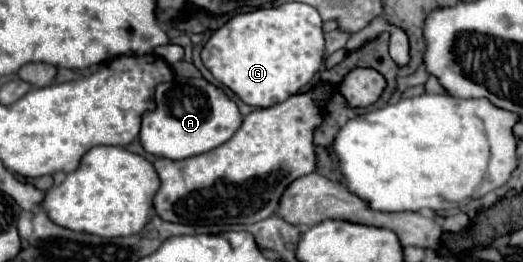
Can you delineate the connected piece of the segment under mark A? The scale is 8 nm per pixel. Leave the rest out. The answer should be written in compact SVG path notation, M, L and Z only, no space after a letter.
M176 78L162 82L154 92L154 110L142 114L138 140L144 152L168 160L184 160L218 148L242 124L238 106L214 84L204 78Z

